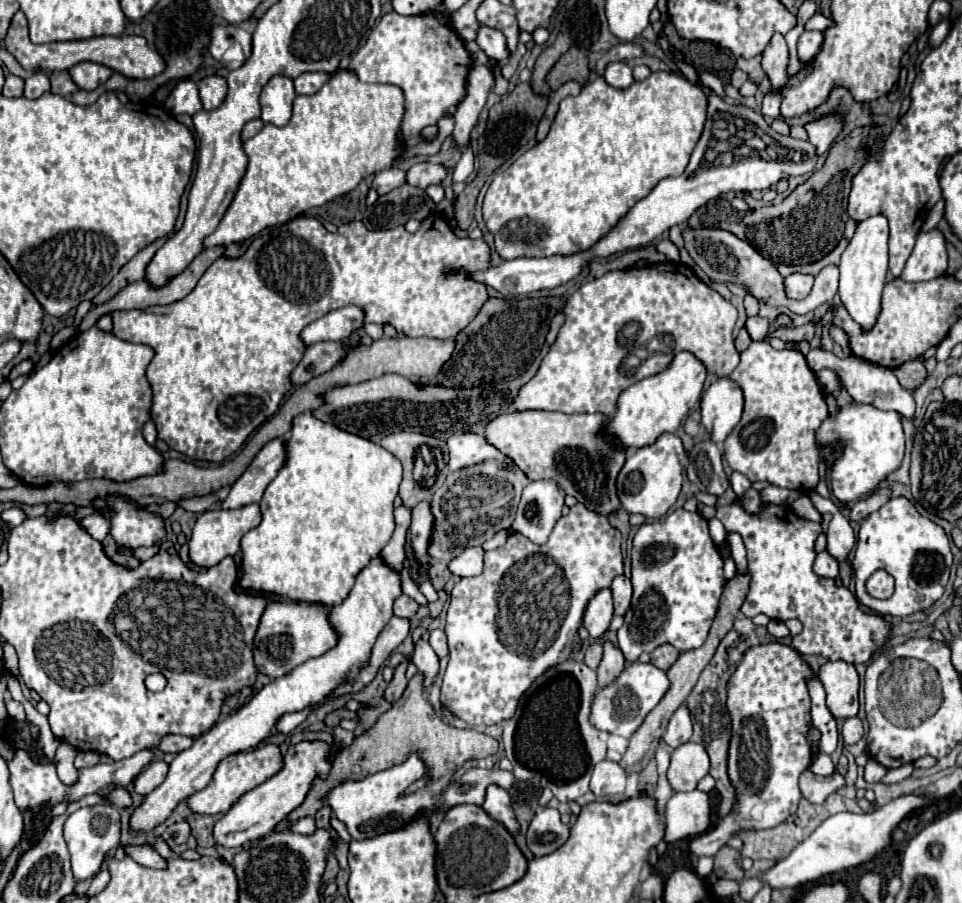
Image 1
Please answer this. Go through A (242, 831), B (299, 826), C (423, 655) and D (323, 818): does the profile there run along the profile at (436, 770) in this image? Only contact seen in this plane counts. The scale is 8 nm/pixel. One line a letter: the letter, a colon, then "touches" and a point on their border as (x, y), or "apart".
A: touches (312, 785)
B: touches (300, 817)
C: touches (422, 680)
D: touches (319, 809)

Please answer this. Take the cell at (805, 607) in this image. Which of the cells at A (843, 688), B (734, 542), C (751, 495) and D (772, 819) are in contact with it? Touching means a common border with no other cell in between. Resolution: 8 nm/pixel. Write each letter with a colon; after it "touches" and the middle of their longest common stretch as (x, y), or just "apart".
A: touches (842, 660)
B: touches (744, 545)
C: touches (753, 513)
D: touches (796, 650)

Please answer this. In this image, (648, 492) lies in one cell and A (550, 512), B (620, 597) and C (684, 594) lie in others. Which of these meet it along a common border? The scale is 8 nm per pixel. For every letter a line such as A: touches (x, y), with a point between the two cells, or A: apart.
A: apart
B: apart
C: touches (662, 516)

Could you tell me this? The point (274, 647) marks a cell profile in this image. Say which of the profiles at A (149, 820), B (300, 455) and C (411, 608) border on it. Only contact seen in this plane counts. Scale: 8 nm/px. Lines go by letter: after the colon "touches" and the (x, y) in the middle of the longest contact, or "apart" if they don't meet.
A: touches (314, 657)
B: touches (303, 600)
C: apart

